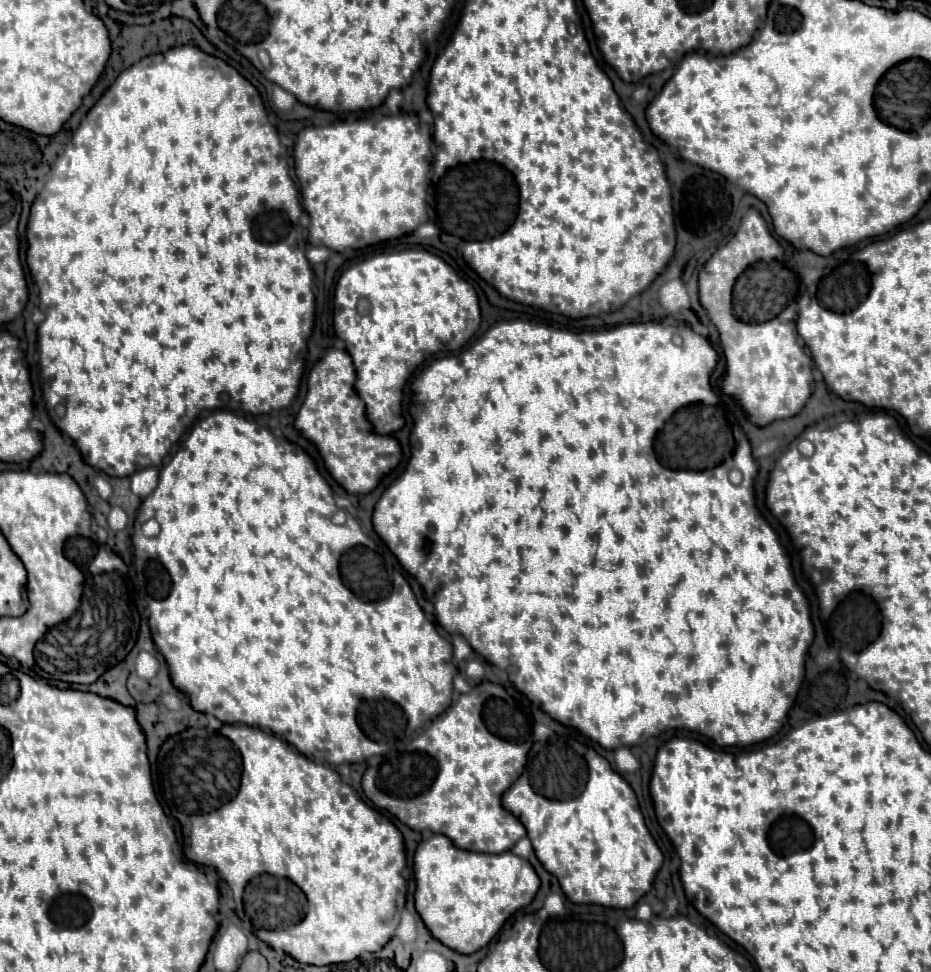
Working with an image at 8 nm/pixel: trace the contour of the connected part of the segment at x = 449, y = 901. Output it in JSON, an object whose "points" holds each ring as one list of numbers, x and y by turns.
{"points":[[442,834,418,844,414,880,414,906,428,932,444,946,466,956,484,948,516,910,532,902,540,886,528,860,512,852,482,854,460,850]]}

